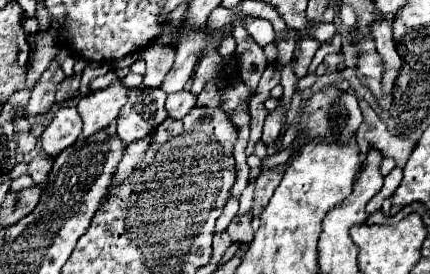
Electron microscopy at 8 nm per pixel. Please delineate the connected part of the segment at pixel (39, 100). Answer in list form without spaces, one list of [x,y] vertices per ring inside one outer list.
[[[51,63],[45,73],[41,75],[41,79],[37,81],[37,85],[31,91],[31,99],[27,105],[27,113],[29,115],[37,115],[37,113],[47,113],[53,107],[55,101],[55,89],[57,85],[65,79],[63,69],[59,67],[59,63]]]

